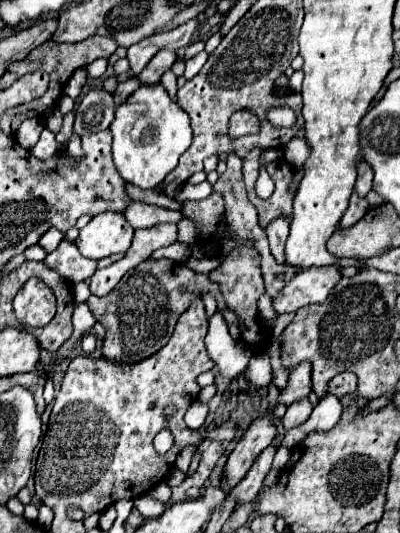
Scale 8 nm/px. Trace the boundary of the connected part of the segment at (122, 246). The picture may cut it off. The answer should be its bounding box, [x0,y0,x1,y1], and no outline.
[76,212,134,258]

